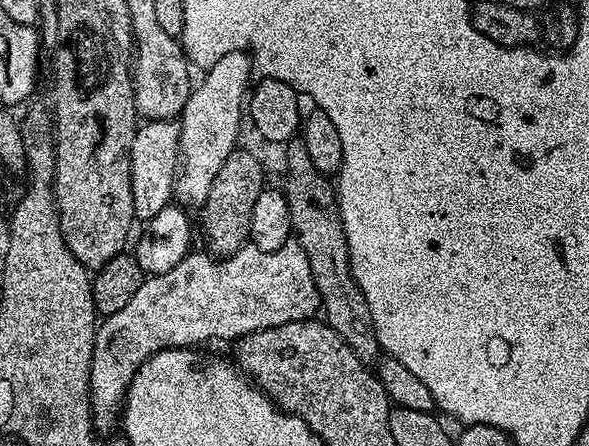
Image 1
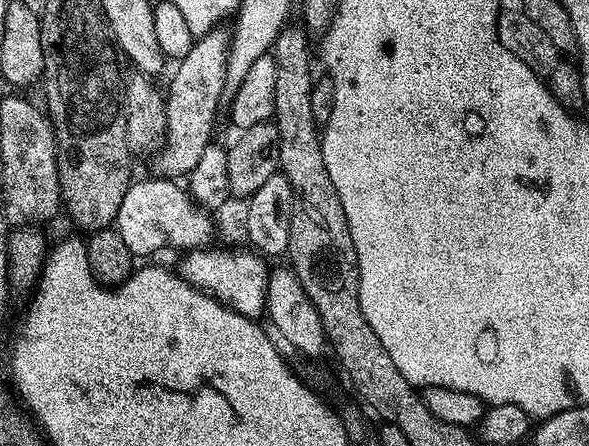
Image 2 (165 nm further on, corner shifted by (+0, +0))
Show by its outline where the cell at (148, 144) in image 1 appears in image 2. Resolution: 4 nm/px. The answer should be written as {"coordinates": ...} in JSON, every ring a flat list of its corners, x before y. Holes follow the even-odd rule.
{"coordinates":[[227,27,211,28,206,35,193,43,190,54,176,65,169,88,166,88,166,134,162,147,155,153,155,170,164,178,187,177,198,166,202,150,213,143,212,127,216,124,216,111,220,99,226,96,226,66,228,51,232,45,232,33]]}

